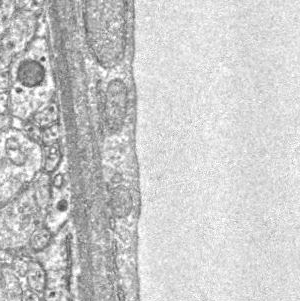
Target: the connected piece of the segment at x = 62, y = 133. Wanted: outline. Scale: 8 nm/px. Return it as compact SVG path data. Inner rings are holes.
M61 78L56 81L56 91L53 100L58 105L58 145L61 151L61 159L58 166L51 173L51 200L45 219L45 228L52 235L56 234L68 220L72 210L71 167Z

